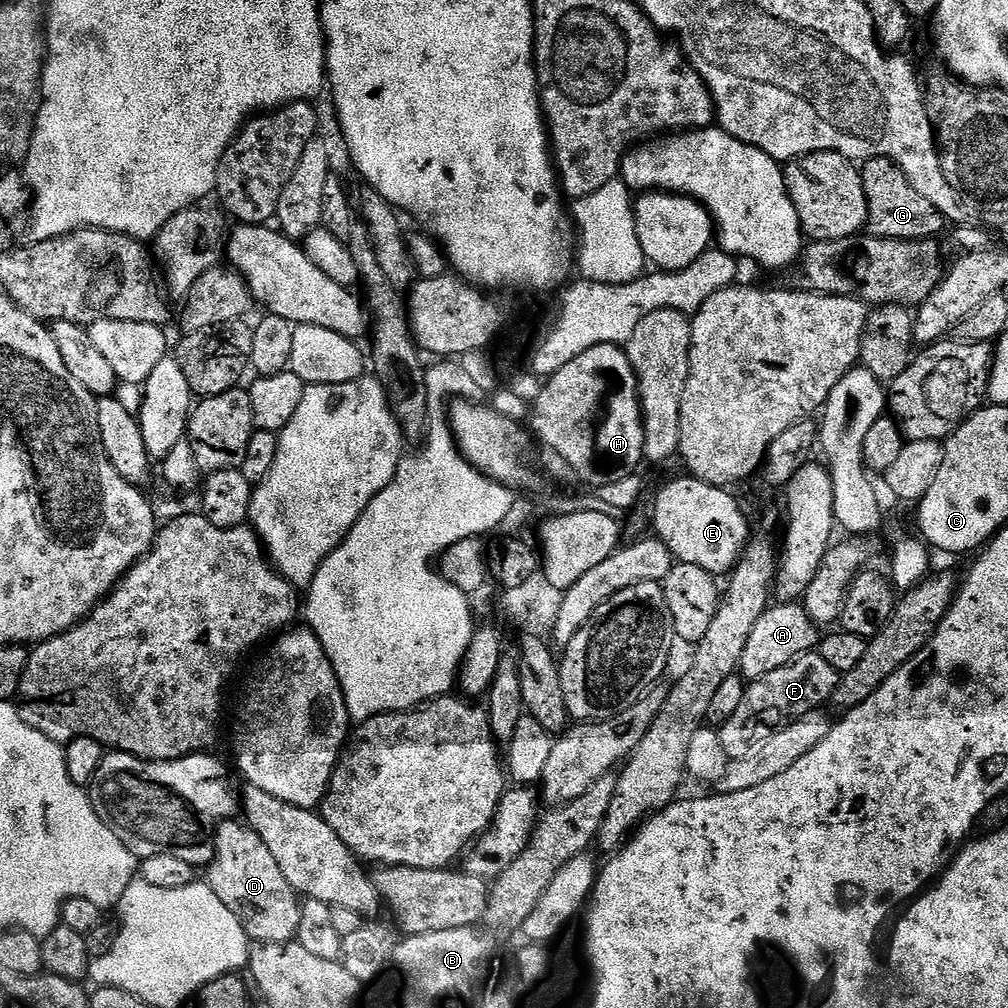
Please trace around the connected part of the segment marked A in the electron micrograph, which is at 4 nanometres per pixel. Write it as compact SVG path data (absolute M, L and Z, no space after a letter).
M780 602L775 606L767 607L761 614L746 641L738 671L740 676L745 676L745 681L761 680L766 674L792 663L800 656L809 655L822 639L821 633L816 633L819 632L817 625L813 624L799 603Z

